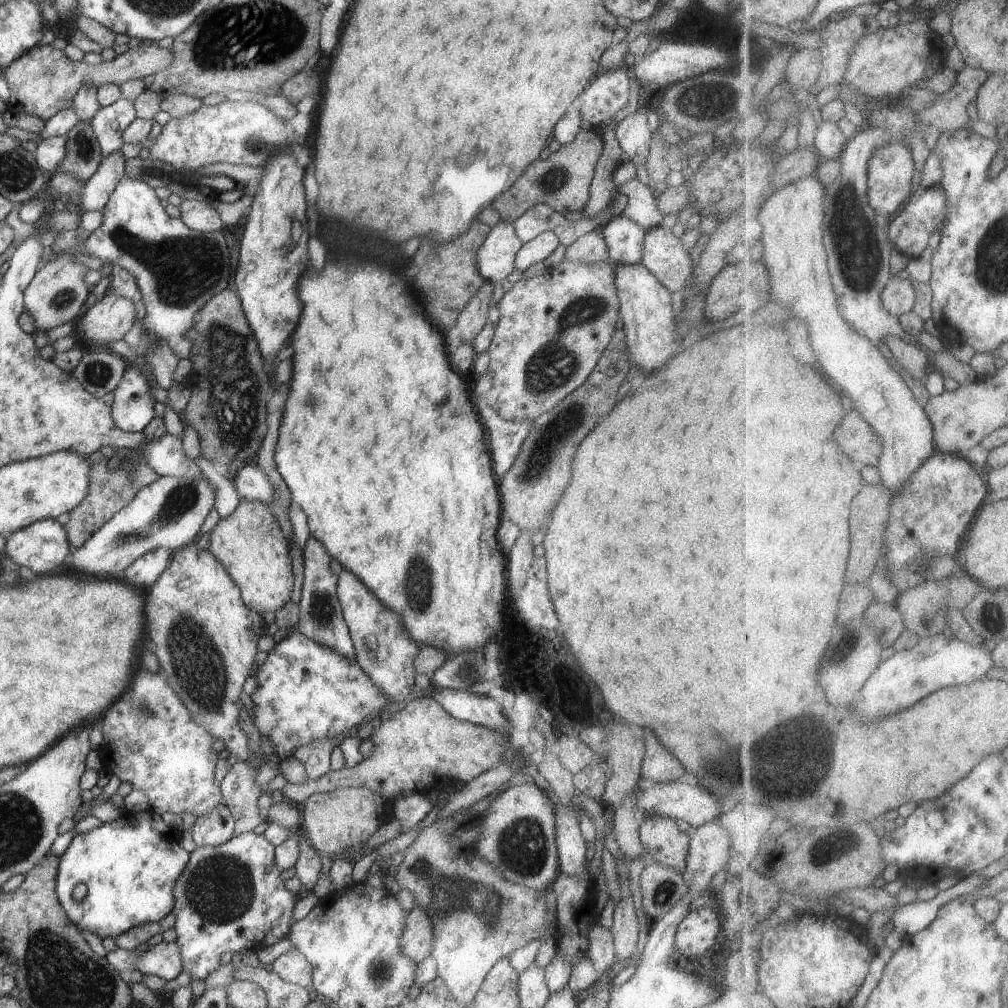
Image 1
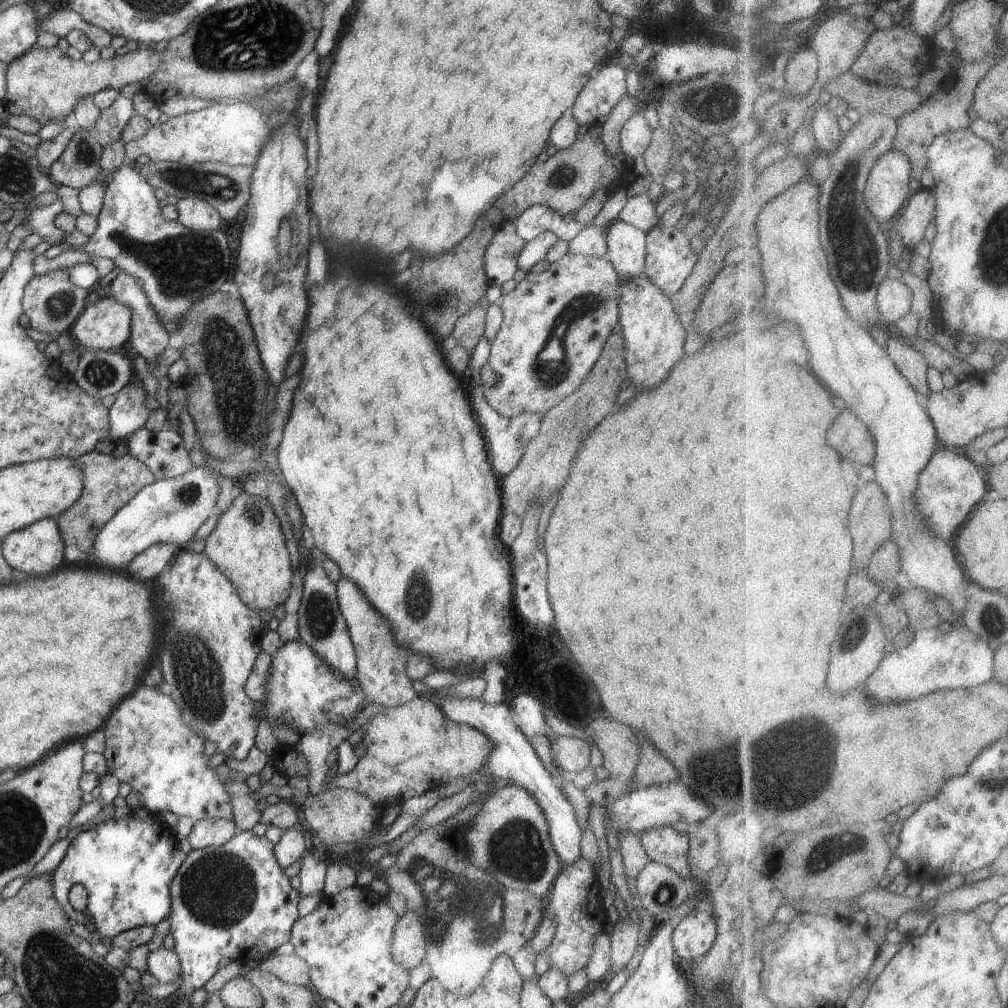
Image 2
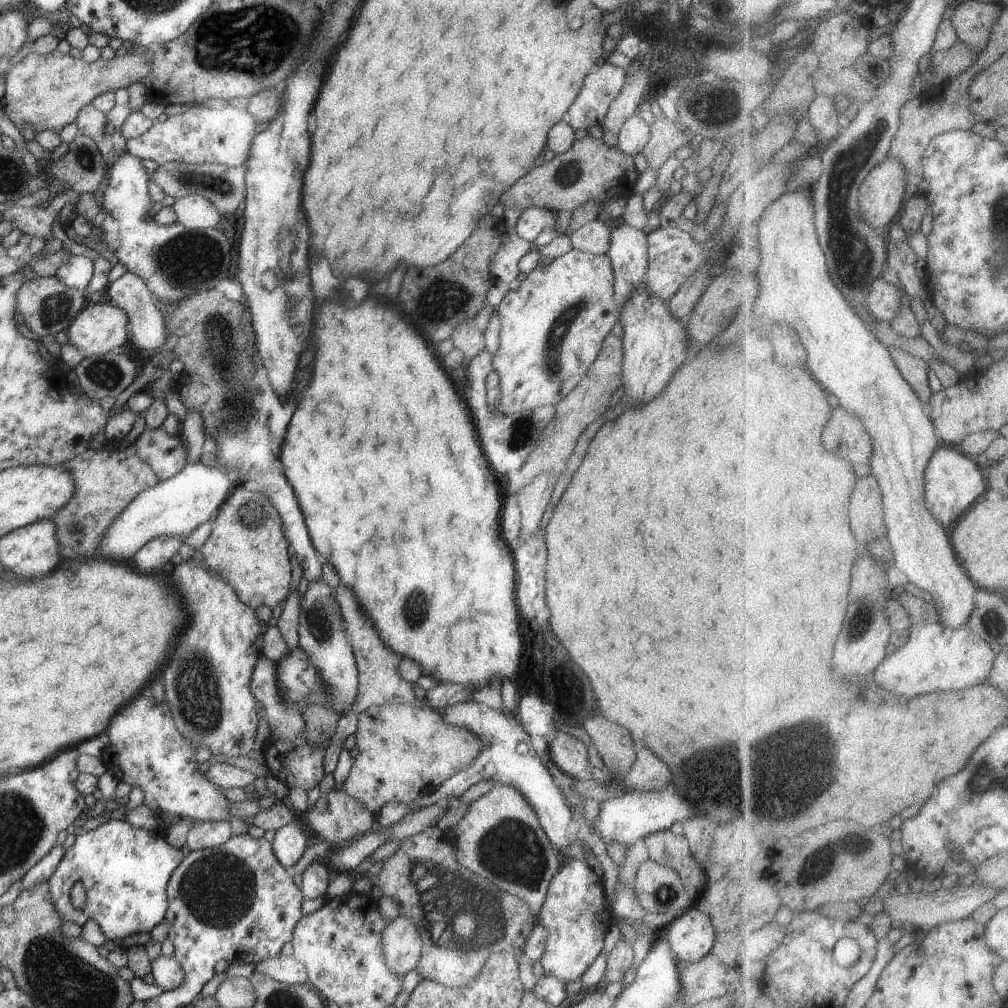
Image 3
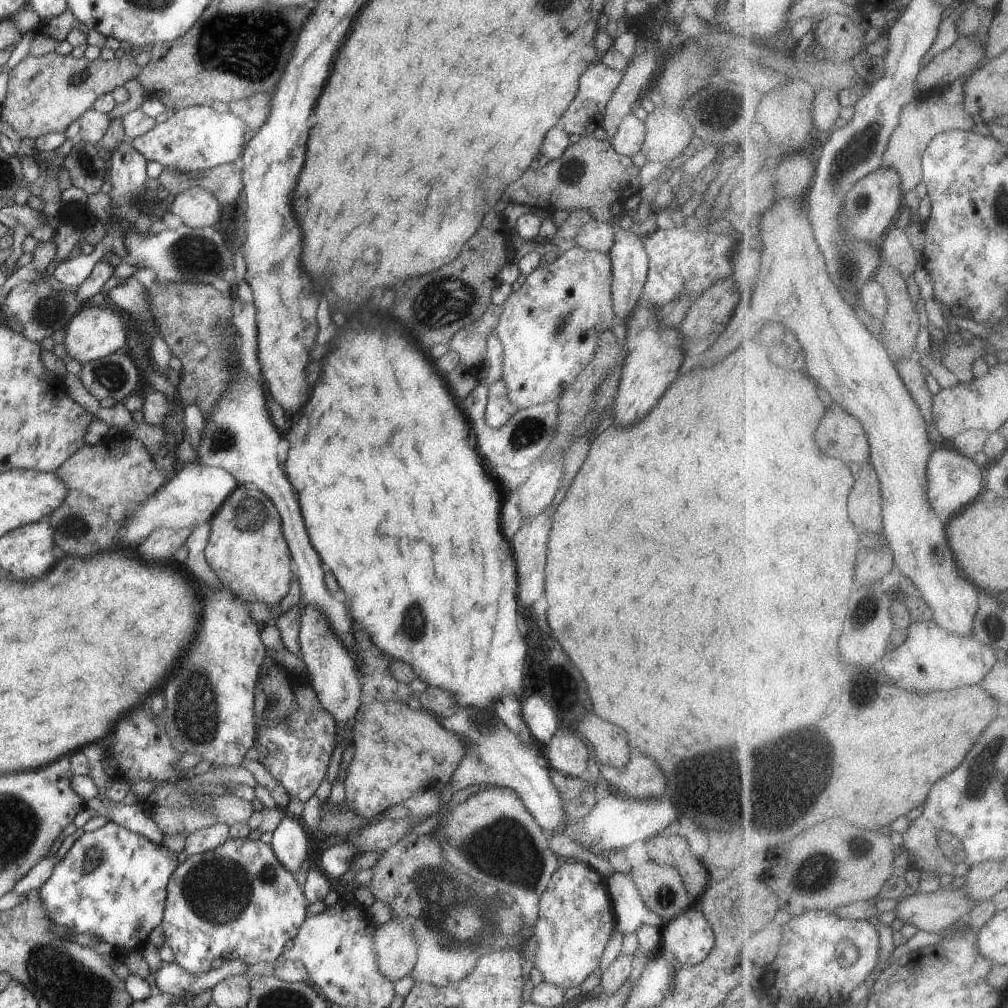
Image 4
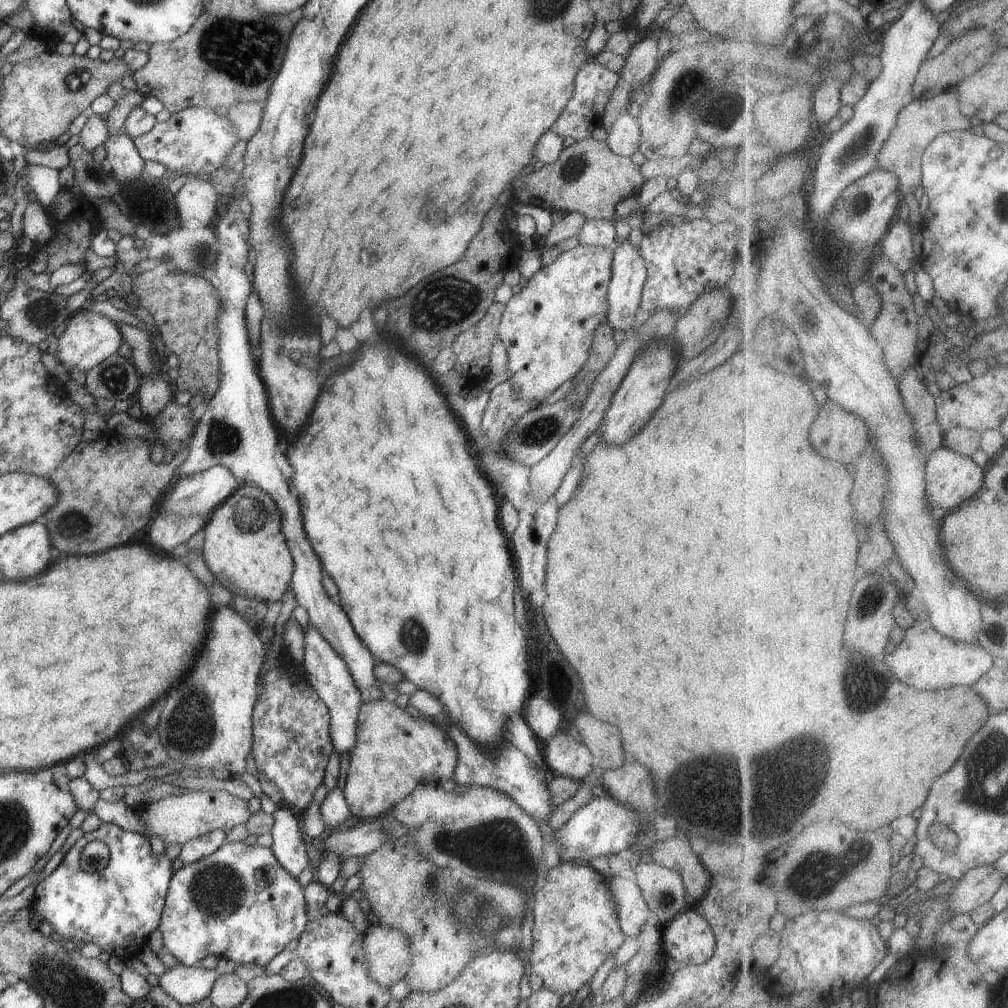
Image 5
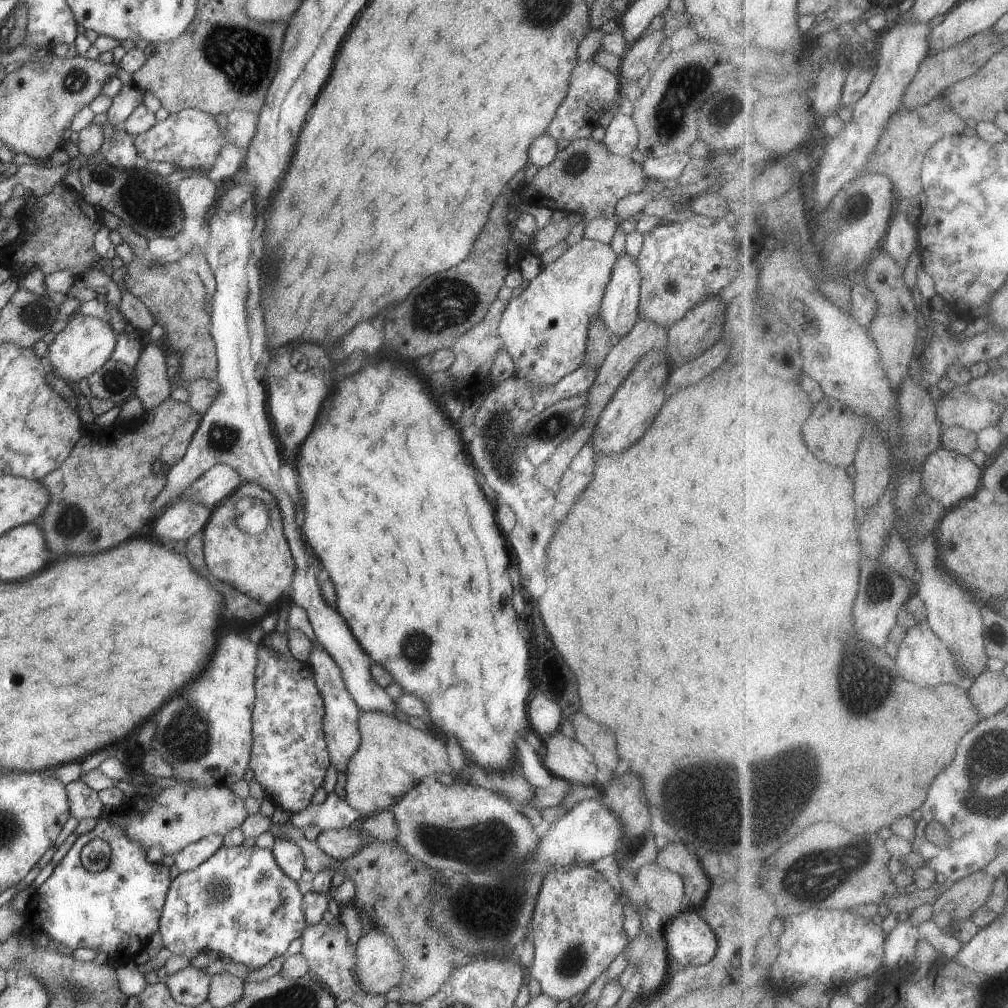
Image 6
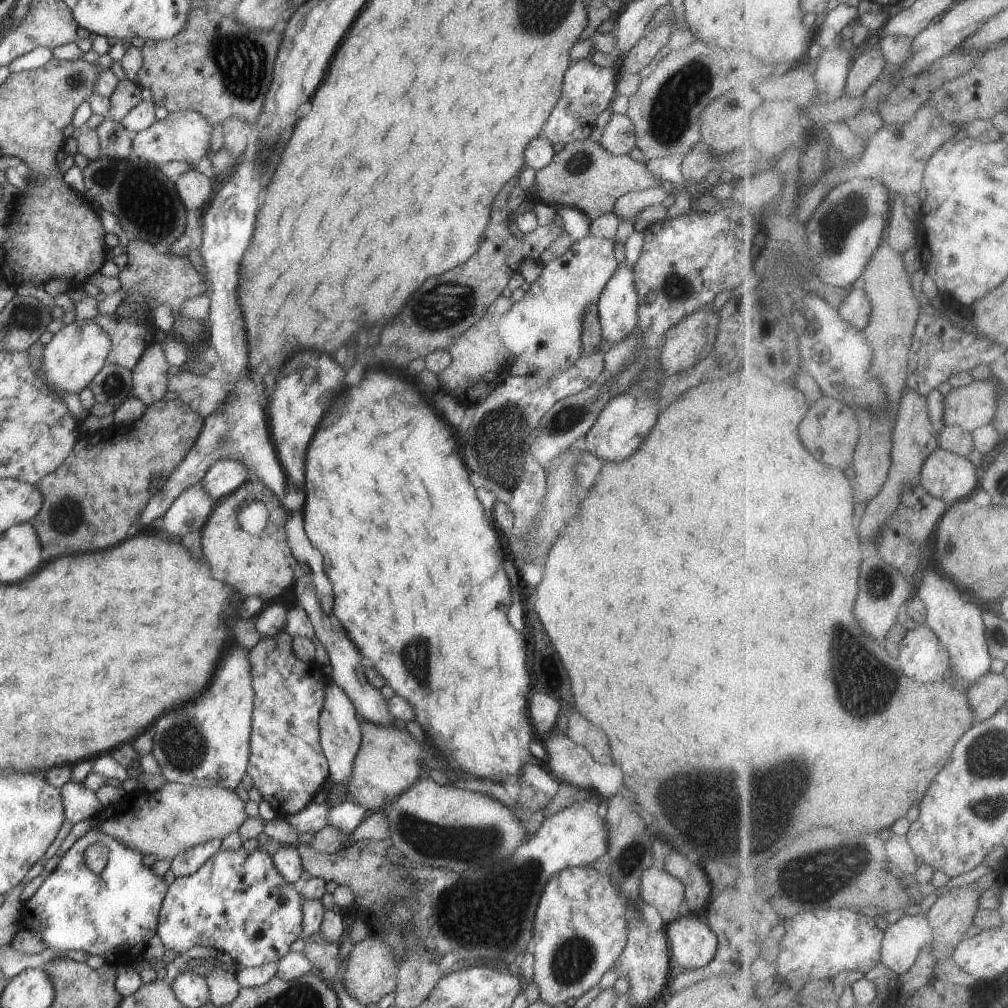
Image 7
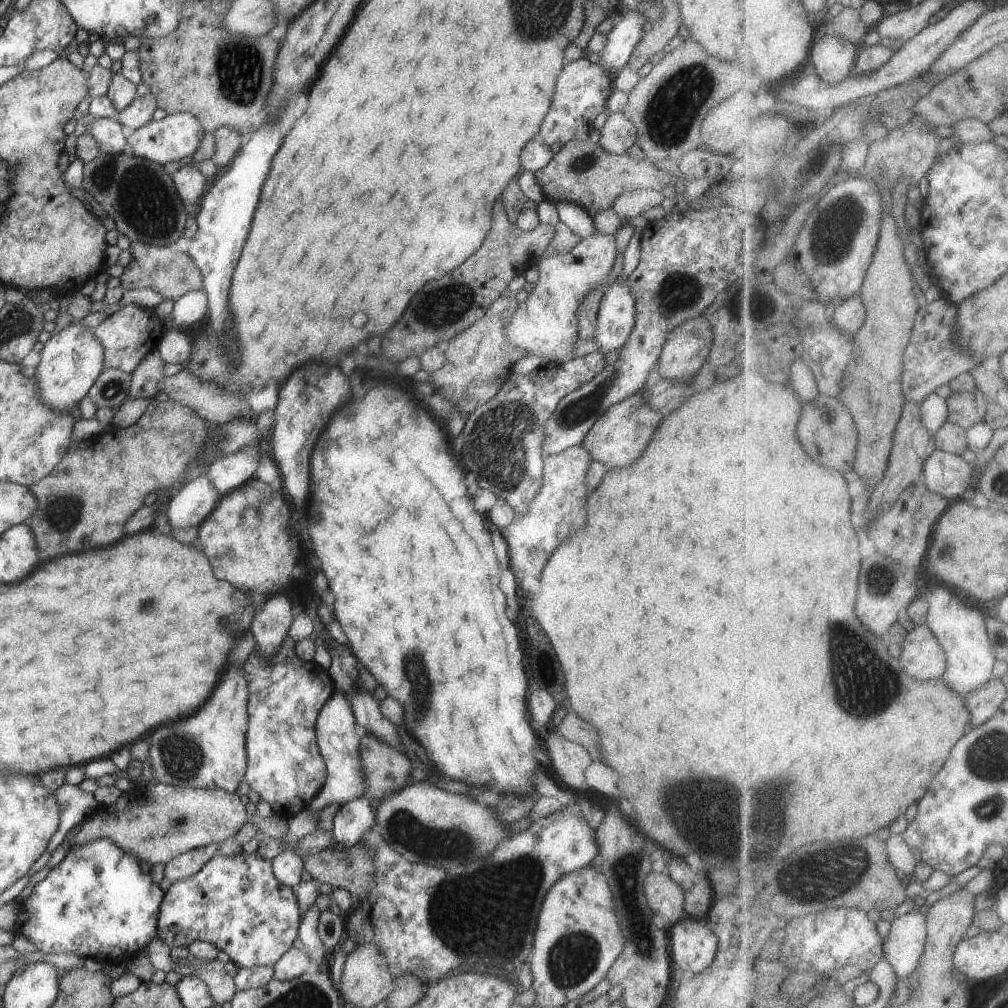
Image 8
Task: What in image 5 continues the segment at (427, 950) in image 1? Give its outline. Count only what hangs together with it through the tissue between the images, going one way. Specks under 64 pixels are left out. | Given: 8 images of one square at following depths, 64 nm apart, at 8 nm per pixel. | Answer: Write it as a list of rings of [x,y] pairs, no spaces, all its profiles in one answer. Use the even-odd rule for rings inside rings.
[[[369,924],[362,938],[370,978],[386,988],[402,981],[410,966],[410,946],[406,936],[390,926]]]

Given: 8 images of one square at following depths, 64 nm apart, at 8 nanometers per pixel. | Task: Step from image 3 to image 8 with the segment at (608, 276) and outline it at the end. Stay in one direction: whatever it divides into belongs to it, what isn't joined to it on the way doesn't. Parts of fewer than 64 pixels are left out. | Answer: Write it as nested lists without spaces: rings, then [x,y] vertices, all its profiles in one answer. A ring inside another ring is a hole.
[[[606,234],[584,238],[564,255],[541,255],[533,264],[538,268],[539,278],[529,293],[528,300],[514,312],[506,326],[506,340],[529,356],[546,358],[549,363],[564,364],[573,359],[572,350],[578,338],[576,308],[578,302],[590,292],[604,286],[616,256],[616,240]]]

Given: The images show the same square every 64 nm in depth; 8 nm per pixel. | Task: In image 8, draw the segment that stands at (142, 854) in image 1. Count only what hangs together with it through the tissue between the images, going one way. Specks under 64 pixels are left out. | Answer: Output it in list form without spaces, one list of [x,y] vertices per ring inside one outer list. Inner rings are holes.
[[[106,838],[71,848],[64,860],[34,886],[32,894],[20,902],[15,935],[25,935],[43,953],[74,953],[85,960],[97,958],[105,965],[127,963],[157,937],[159,908],[165,896],[140,866],[138,858],[122,852]]]

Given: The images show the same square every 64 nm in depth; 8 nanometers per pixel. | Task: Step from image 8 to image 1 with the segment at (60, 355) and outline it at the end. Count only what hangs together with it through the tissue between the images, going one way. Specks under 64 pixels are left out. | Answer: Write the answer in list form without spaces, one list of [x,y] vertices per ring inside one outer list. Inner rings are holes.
[[[118,293],[108,294],[95,303],[89,310],[84,310],[75,324],[75,336],[83,346],[96,346],[96,344],[107,344],[114,340],[124,338],[124,335],[136,324],[137,310],[131,298],[120,296]]]

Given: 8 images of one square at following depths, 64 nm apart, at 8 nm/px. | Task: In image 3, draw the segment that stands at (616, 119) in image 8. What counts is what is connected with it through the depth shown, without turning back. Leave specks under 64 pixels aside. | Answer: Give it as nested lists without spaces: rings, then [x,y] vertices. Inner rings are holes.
[[[637,114],[628,118],[626,123],[620,128],[616,148],[622,154],[634,157],[642,153],[648,142],[650,142],[650,127]]]

